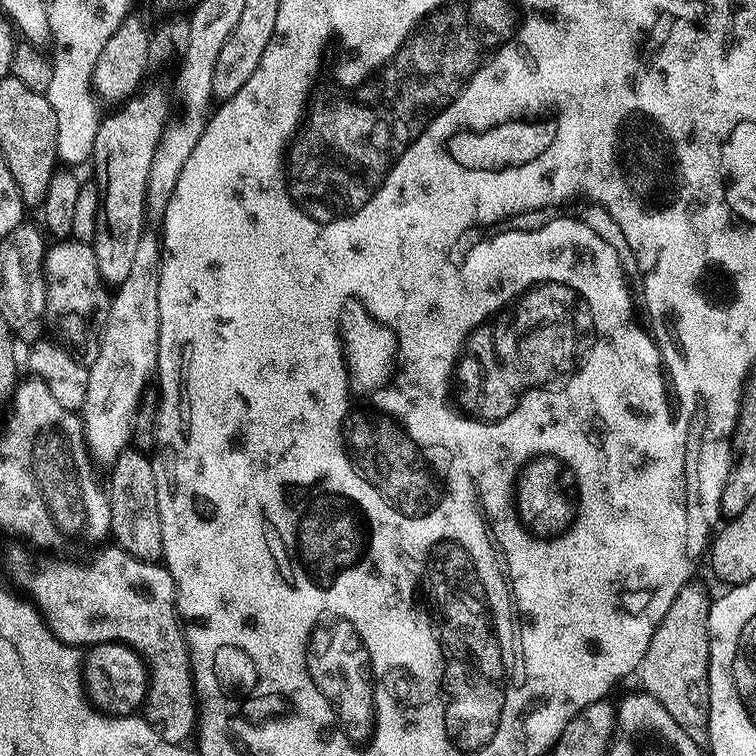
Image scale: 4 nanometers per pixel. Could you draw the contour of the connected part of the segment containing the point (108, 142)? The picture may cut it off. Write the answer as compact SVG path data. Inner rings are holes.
M144 86L136 95L129 96L112 113L105 115L98 126L97 138L94 139L93 154L90 159L91 166L96 167L94 183L100 190L100 221L96 227L96 261L98 270L102 274L105 284L118 286L126 282L134 263L134 254L138 251L138 242L146 234L144 222L148 212L148 198L146 188L150 178L150 164L154 162L154 154L164 129L170 123L168 116L168 96L160 88Z

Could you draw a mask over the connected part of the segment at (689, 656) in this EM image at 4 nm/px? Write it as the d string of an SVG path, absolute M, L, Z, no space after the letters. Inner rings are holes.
M695 586L683 588L674 598L674 602L670 606L670 610L666 610L666 614L662 618L662 622L658 626L658 630L654 630L654 638L650 638L650 646L646 646L646 654L642 654L642 662L638 669L638 677L640 676L639 687L648 695L654 697L656 701L666 710L666 714L670 714L670 718L674 718L674 722L678 722L678 726L682 726L682 730L686 730L686 734L690 738L690 742L701 746L707 745L708 742L708 609L710 607L709 597L704 597L704 592Z

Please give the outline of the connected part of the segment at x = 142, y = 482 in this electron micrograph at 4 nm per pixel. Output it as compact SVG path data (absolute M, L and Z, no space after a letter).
M129 446L110 466L112 472L106 476L106 491L110 502L110 536L123 552L128 552L134 558L138 558L147 564L154 564L164 559L162 550L162 518L158 514L158 490L154 478L154 466L151 459L139 449Z

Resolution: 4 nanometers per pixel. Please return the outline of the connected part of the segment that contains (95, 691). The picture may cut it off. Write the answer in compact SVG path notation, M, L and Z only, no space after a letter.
M94 644L82 660L84 689L97 711L107 716L131 716L143 709L148 699L148 665L125 644Z

